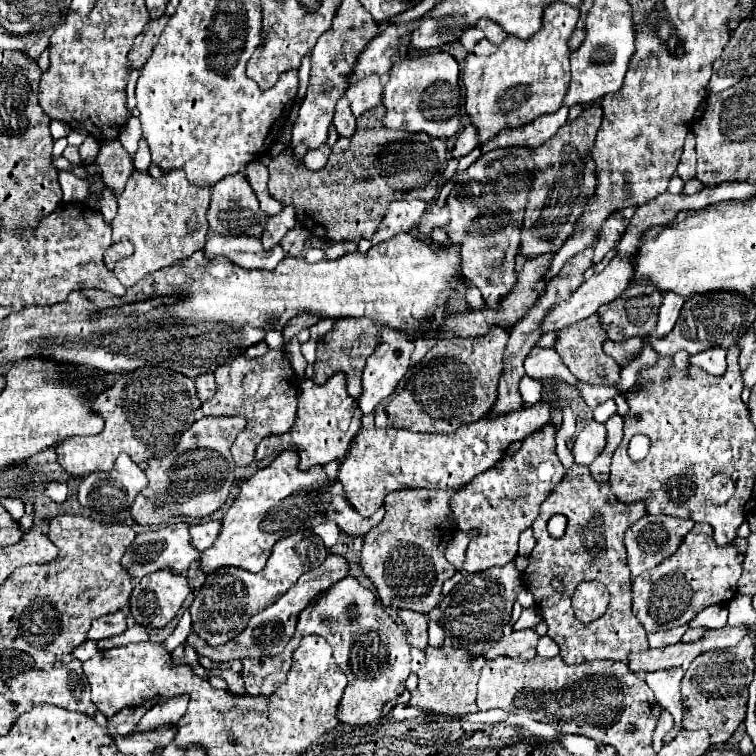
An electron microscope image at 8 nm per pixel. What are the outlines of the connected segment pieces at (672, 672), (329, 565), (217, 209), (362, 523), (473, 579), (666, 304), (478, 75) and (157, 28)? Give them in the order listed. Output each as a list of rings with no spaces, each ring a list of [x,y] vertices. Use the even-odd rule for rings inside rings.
[[[670,668],[670,670],[658,670],[658,672],[648,672],[646,674],[646,684],[652,688],[656,702],[668,710],[674,719],[674,731],[671,731],[664,738],[664,744],[671,742],[682,728],[682,716],[684,716],[684,706],[680,700],[680,680],[684,672],[682,668]]]
[[[330,554],[324,564],[316,570],[310,570],[306,574],[302,574],[298,578],[298,582],[286,592],[282,594],[282,598],[278,598],[272,606],[268,606],[266,610],[254,614],[250,618],[250,624],[236,636],[232,638],[230,642],[226,644],[220,644],[220,646],[210,646],[206,640],[202,640],[196,632],[190,632],[190,636],[186,638],[186,644],[190,644],[198,656],[204,656],[204,658],[210,658],[214,662],[230,662],[230,660],[236,660],[236,658],[262,658],[262,656],[278,656],[284,652],[286,644],[290,642],[292,634],[294,634],[294,628],[296,628],[296,620],[298,620],[298,614],[302,612],[302,608],[306,608],[306,604],[318,596],[322,590],[328,590],[332,584],[336,584],[340,580],[340,574],[338,574],[338,568],[342,566],[344,570],[344,576],[348,574],[350,566],[346,562],[346,558],[332,558],[334,554]]]
[[[230,174],[212,188],[212,202],[208,208],[208,224],[214,234],[222,236],[262,236],[268,216],[260,210],[258,198],[244,174]]]
[[[332,496],[328,500],[326,514],[328,514],[328,520],[334,520],[342,532],[362,536],[384,518],[385,510],[380,508],[370,518],[364,518],[358,510],[354,510],[354,506],[350,506],[348,500],[344,500],[344,496]]]
[[[514,561],[501,567],[494,566],[485,574],[488,574],[492,580],[486,582],[486,577],[483,577],[482,573],[466,575],[464,579],[466,582],[468,580],[470,584],[462,586],[463,575],[457,571],[443,584],[442,593],[446,596],[442,598],[442,602],[438,606],[440,608],[440,626],[446,634],[446,638],[450,638],[454,646],[474,652],[474,654],[476,652],[484,654],[486,646],[490,646],[490,642],[494,642],[502,636],[502,628],[506,624],[513,626],[523,610],[516,601],[516,596],[520,594],[524,584],[522,584],[522,574],[518,572]],[[468,586],[472,586],[472,588],[468,588]]]
[[[666,292],[664,302],[662,302],[662,306],[660,306],[656,336],[666,336],[666,334],[674,328],[674,324],[676,324],[676,320],[678,320],[678,314],[680,314],[680,310],[682,310],[682,306],[684,306],[684,300],[686,300],[686,298],[680,296],[680,294]]]
[[[556,2],[546,10],[546,18],[542,24],[542,30],[538,34],[530,36],[528,40],[508,36],[502,44],[492,44],[486,38],[476,44],[476,48],[468,54],[466,66],[464,66],[464,86],[466,86],[466,110],[472,116],[472,124],[478,128],[480,142],[488,142],[494,138],[502,128],[516,128],[526,122],[532,122],[534,118],[554,112],[562,106],[562,94],[566,94],[570,84],[570,50],[568,40],[572,32],[576,30],[576,22],[580,18],[578,8],[570,4]]]
[[[166,14],[162,18],[158,18],[158,20],[150,20],[146,30],[134,38],[134,44],[132,44],[130,52],[128,52],[128,72],[138,70],[138,68],[144,66],[146,58],[152,54],[158,38],[160,38],[166,22],[168,22]]]

